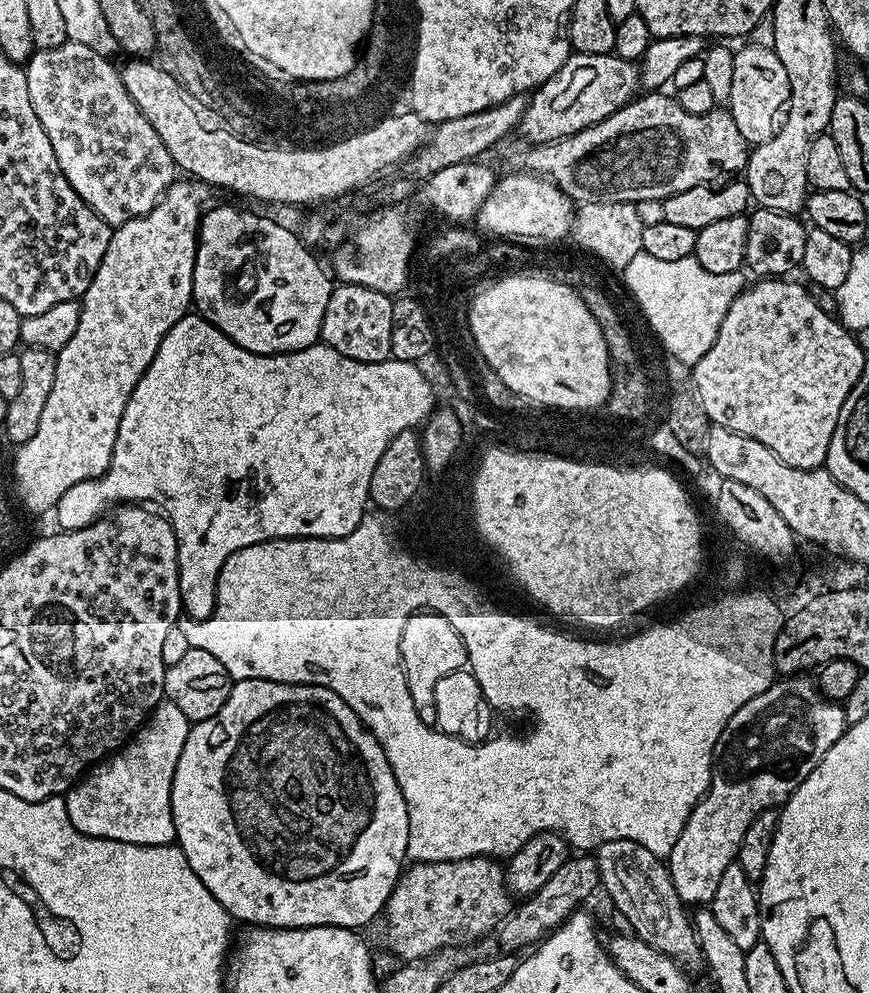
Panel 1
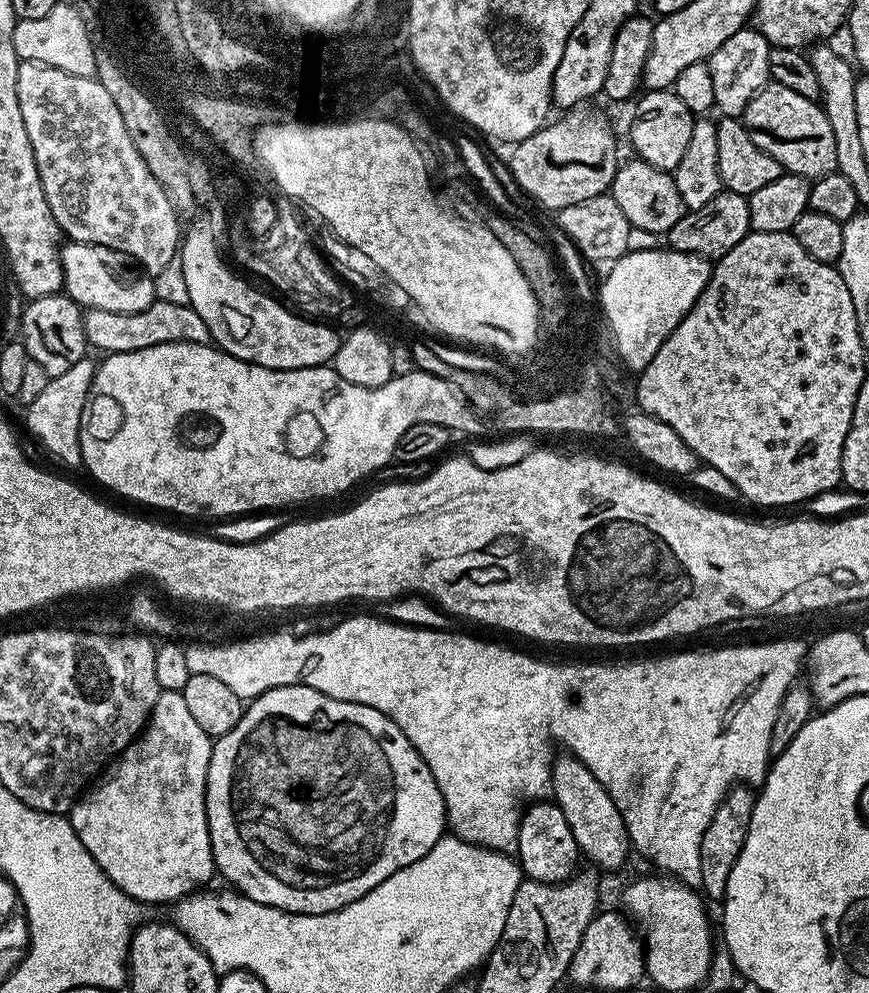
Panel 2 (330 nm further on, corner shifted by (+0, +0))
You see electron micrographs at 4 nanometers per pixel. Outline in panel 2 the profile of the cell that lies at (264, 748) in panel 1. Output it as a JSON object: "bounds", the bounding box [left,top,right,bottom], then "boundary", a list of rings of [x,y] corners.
{"bounds":[206,684,446,916],"boundary":[[[305,684],[266,690],[245,707],[244,713],[238,718],[238,726],[234,726],[230,734],[215,737],[206,774],[206,818],[216,872],[224,875],[235,891],[271,908],[311,916],[350,906],[350,902],[386,882],[390,874],[418,862],[418,858],[425,856],[446,832],[444,795],[442,790],[438,790],[438,782],[434,782],[430,766],[426,766],[422,754],[414,750],[410,738],[406,738],[406,734],[402,734],[402,730],[398,730],[398,726],[390,722],[382,710],[374,710],[374,706],[362,706],[358,702],[330,698]]]}

